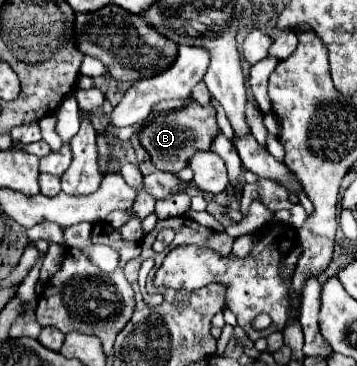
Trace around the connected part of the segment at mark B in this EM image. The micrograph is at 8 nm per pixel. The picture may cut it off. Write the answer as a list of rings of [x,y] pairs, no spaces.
[[[194,101],[178,111],[152,111],[150,121],[142,127],[138,137],[140,137],[140,145],[146,149],[158,171],[178,173],[190,163],[190,153],[210,149],[216,133],[218,133],[218,125],[216,125],[214,105],[212,103],[200,105]]]

